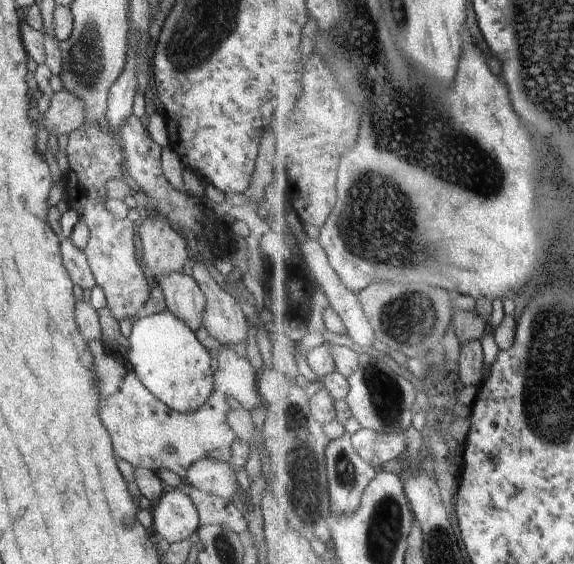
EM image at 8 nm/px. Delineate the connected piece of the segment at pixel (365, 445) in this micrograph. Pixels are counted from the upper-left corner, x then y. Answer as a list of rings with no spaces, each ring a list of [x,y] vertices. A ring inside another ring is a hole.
[[[361,429],[352,436],[352,442],[357,453],[377,470],[385,462],[395,461],[407,449],[407,436],[384,434],[372,429]]]

